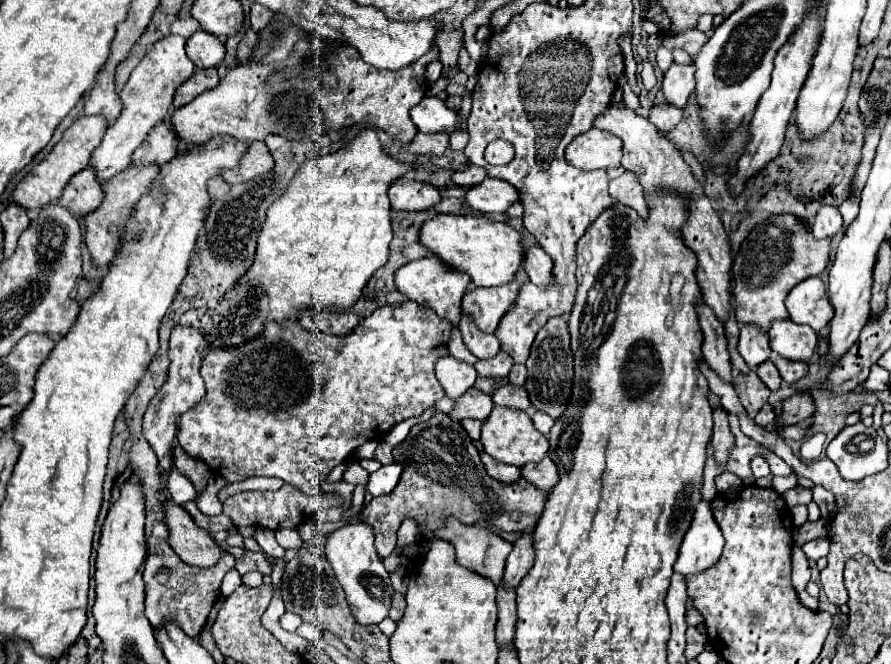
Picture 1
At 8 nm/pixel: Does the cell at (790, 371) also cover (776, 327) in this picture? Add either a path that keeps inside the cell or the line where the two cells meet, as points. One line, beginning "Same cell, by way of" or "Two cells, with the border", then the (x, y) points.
Two cells, with the border (773, 355), (782, 356), (787, 360), (803, 361), (808, 363)

